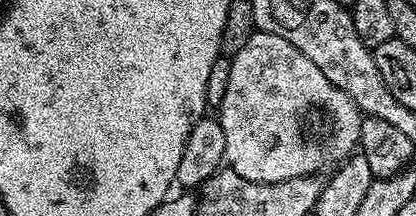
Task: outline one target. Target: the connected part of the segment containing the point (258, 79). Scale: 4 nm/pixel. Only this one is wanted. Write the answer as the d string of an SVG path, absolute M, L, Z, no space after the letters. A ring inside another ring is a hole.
M254 31L251 41L231 57L231 77L219 108L223 138L227 141L225 163L228 170L256 183L282 183L304 175L316 176L324 167L340 165L358 150L361 141L361 110L319 70L319 65L303 57L291 41L275 33Z

